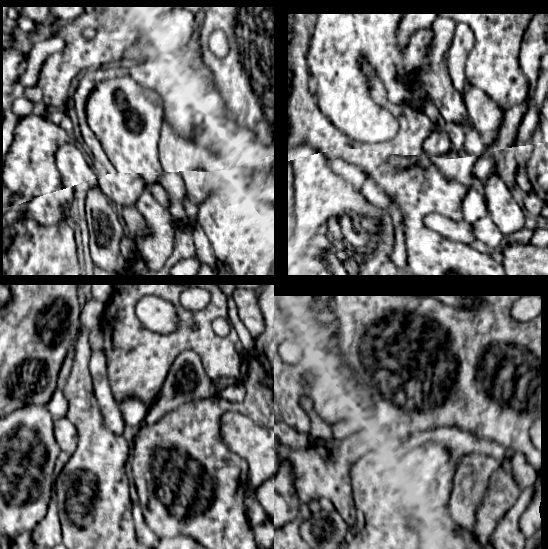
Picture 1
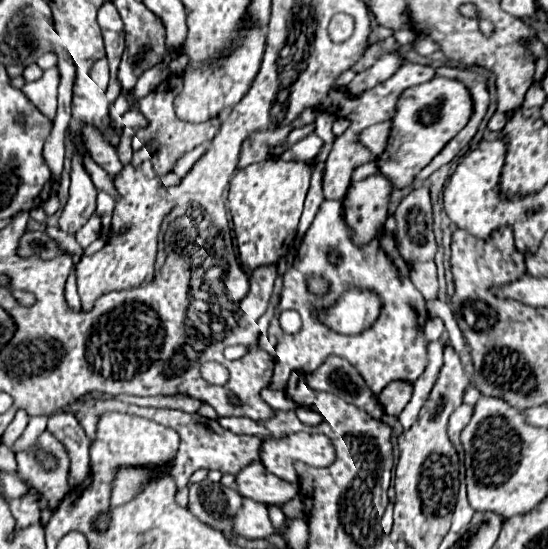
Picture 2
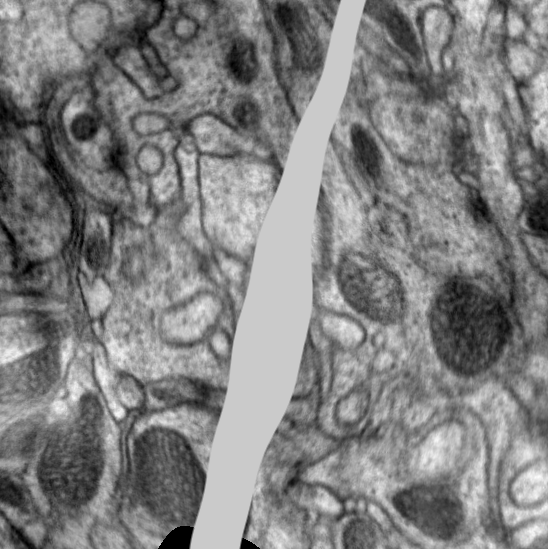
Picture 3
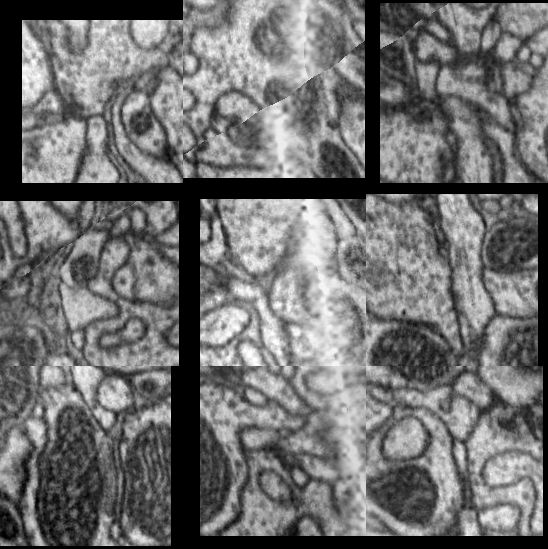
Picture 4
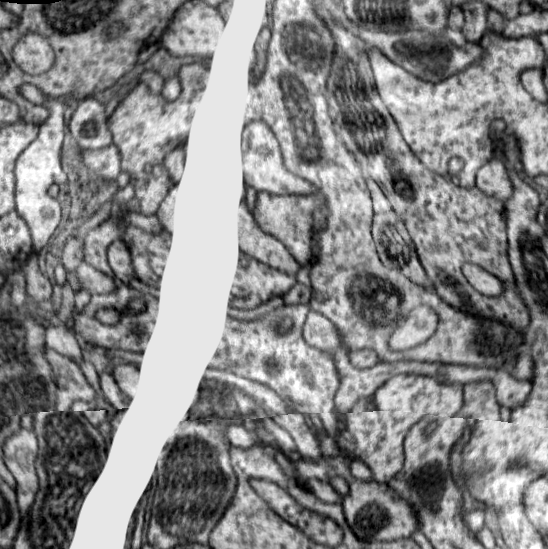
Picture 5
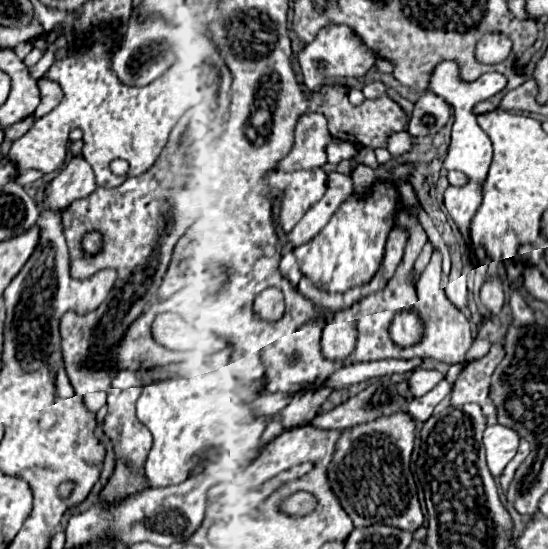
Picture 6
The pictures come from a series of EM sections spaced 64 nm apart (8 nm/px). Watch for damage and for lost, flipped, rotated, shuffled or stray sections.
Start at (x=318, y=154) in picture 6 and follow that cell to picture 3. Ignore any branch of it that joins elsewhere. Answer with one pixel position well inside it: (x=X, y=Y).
(x=213, y=138)

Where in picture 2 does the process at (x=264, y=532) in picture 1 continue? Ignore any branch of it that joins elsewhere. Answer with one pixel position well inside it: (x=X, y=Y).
(x=278, y=519)

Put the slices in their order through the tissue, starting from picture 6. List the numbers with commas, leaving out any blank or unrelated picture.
6, 5, 4, 3, 2, 1

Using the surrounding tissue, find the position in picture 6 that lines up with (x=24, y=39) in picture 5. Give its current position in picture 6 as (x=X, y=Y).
(x=501, y=30)

